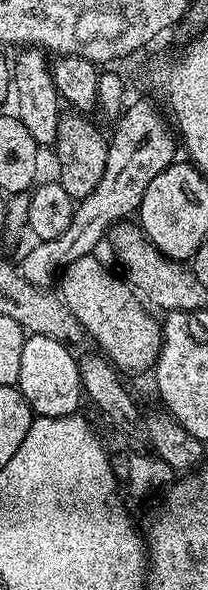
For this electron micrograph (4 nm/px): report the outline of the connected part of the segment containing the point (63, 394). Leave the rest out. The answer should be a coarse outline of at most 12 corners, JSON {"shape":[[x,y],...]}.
{"shape":[[27,334],[18,391],[38,417],[84,403],[67,344]]}

